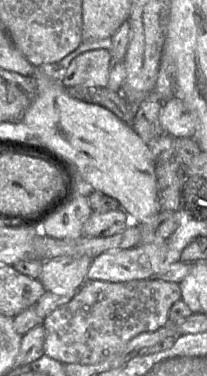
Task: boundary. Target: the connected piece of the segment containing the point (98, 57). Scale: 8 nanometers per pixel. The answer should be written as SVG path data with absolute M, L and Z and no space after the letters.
M90 50L72 60L62 79L62 83L65 87L106 87L111 67L110 50Z

